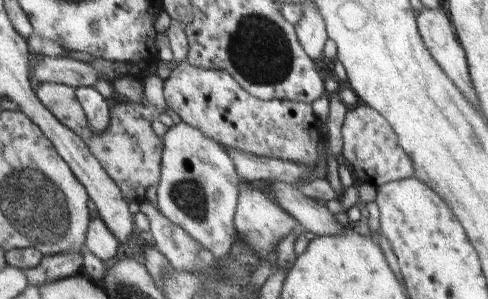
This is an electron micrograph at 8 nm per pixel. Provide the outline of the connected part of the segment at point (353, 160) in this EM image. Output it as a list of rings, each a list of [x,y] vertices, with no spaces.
[[[363,102],[349,107],[343,123],[342,135],[344,138],[343,156],[353,177],[357,180],[379,187],[389,181],[413,177],[409,157],[398,145],[396,134],[376,108]]]

